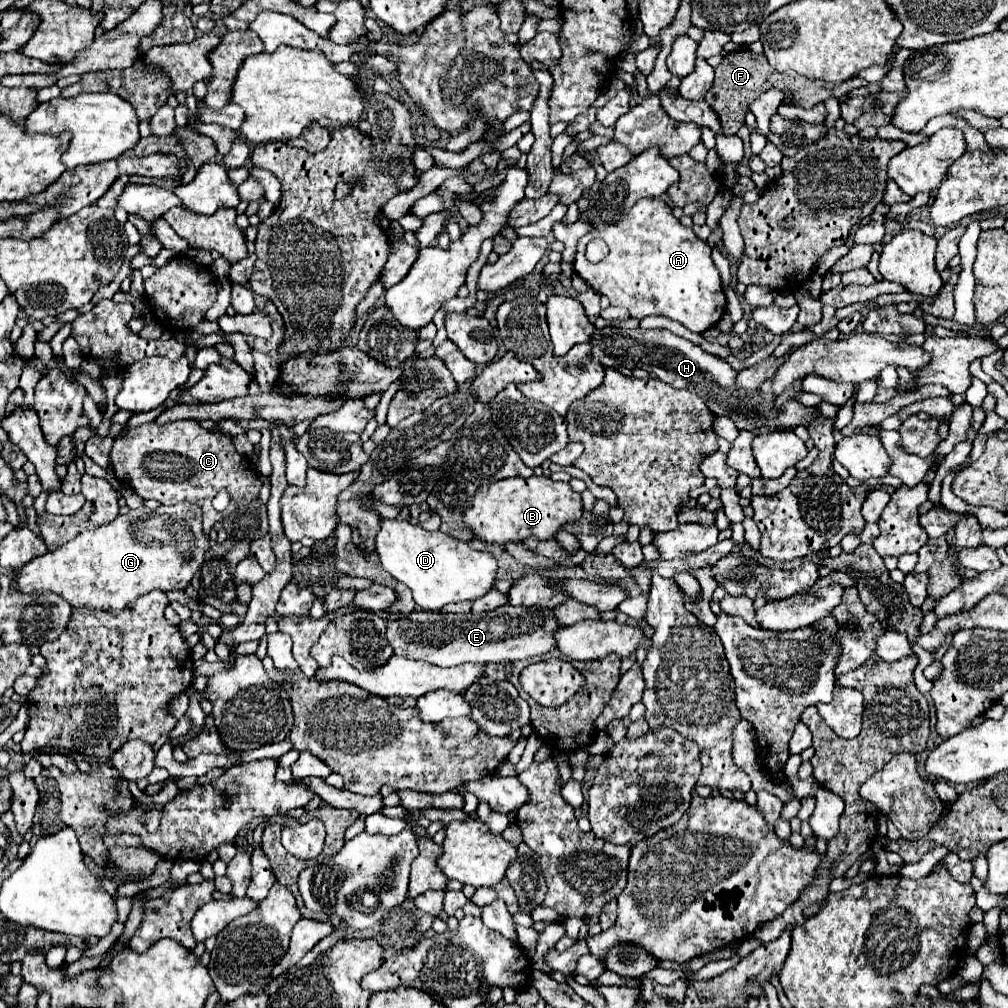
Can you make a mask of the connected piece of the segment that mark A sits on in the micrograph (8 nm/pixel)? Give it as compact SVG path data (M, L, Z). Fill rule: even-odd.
M641 199L617 225L607 225L601 231L591 231L583 235L577 245L573 269L585 283L589 283L595 293L609 297L611 305L627 307L631 317L635 319L643 319L647 315L663 315L673 321L679 321L693 333L703 333L705 329L717 325L727 307L719 271L711 261L711 247L699 237L695 237L693 229L683 227L679 219L673 217L671 207L661 199ZM593 237L601 237L609 245L609 257L605 257L597 265L587 265L585 245Z

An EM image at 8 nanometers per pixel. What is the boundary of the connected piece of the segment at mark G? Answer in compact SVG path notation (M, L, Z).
M191 503L191 515L179 515L175 511L173 515L143 515L141 511L129 511L127 515L119 515L107 525L99 525L91 531L81 531L75 539L67 541L61 549L49 551L41 557L31 559L31 563L17 569L17 585L23 593L33 593L39 589L53 591L67 599L73 607L99 607L99 609L113 609L121 611L137 599L143 593L149 593L151 589L163 589L163 591L185 591L191 583L195 571L201 567L205 553L209 551L209 537L203 533L201 519L203 515L197 513L199 507Z

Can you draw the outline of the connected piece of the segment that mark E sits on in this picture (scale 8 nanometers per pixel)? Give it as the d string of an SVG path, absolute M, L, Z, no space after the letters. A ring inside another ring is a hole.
M503 605L489 613L457 615L457 613L429 613L413 611L399 621L387 621L387 639L395 655L407 659L423 659L439 667L453 667L461 663L507 663L535 655L545 655L557 647L555 631L563 625L545 607L515 607Z

